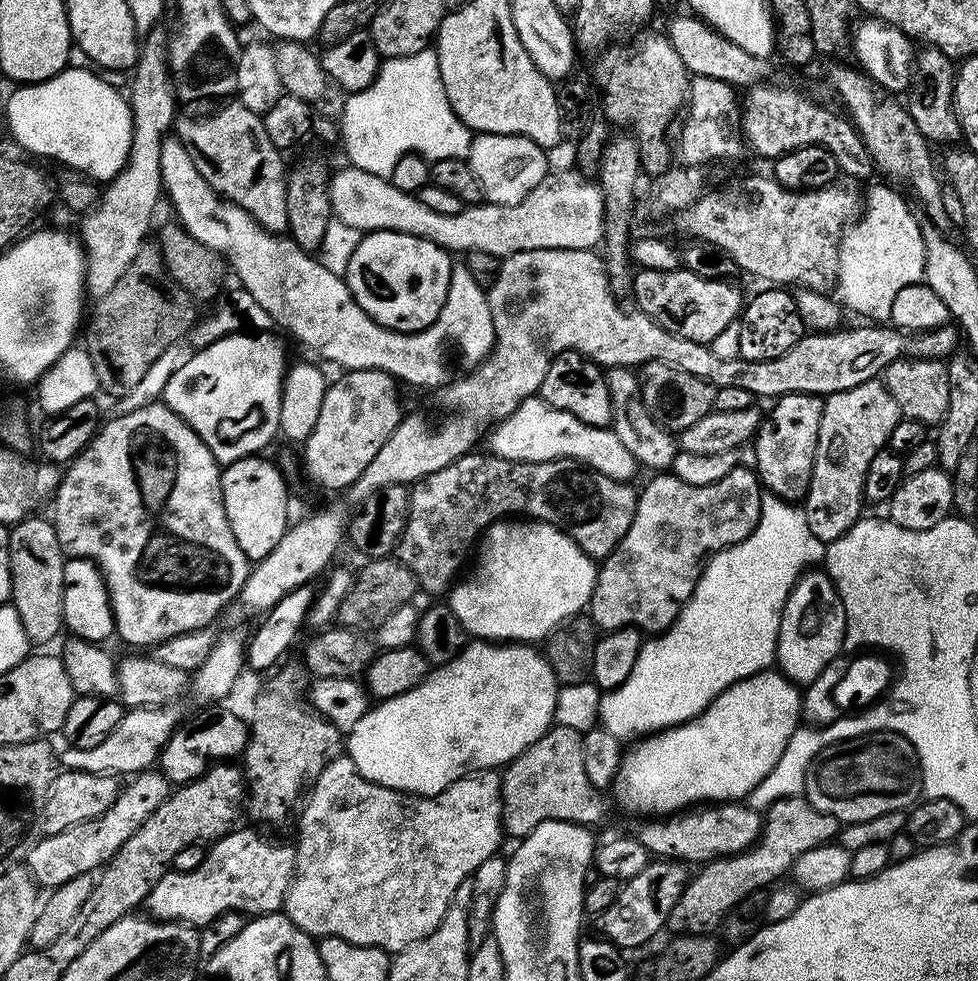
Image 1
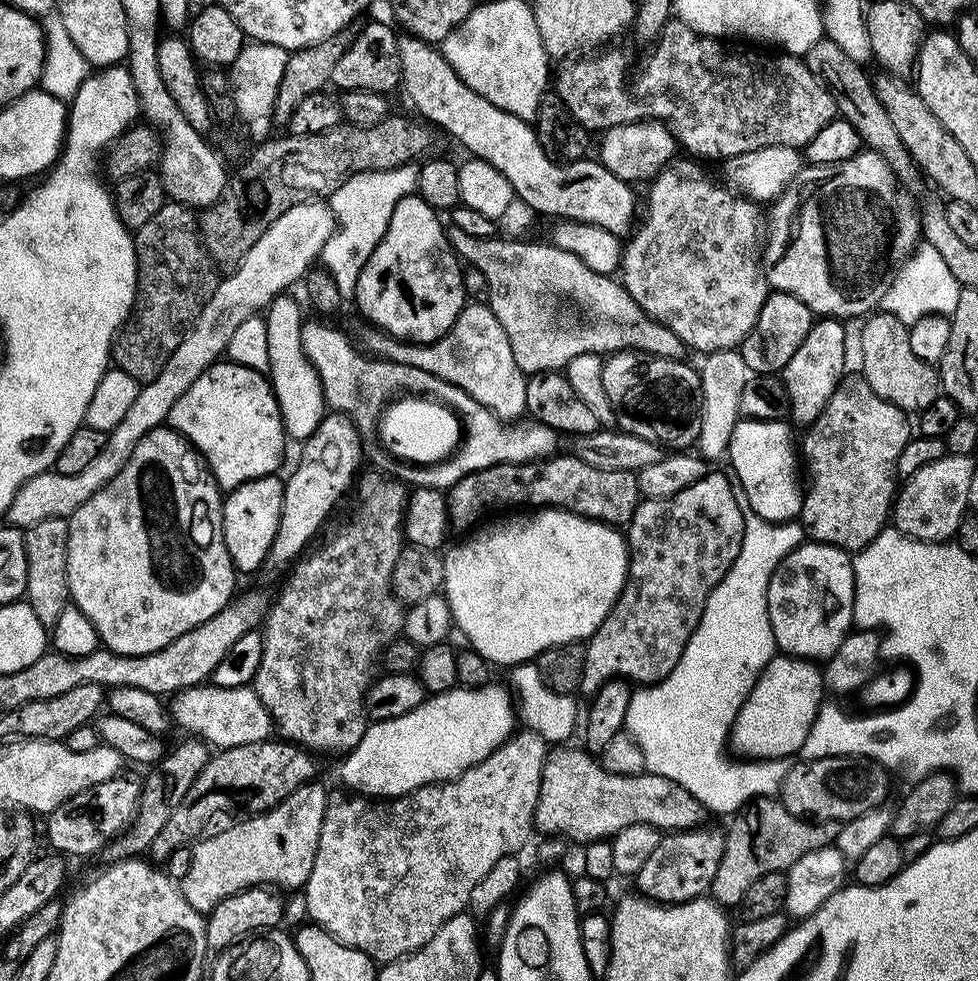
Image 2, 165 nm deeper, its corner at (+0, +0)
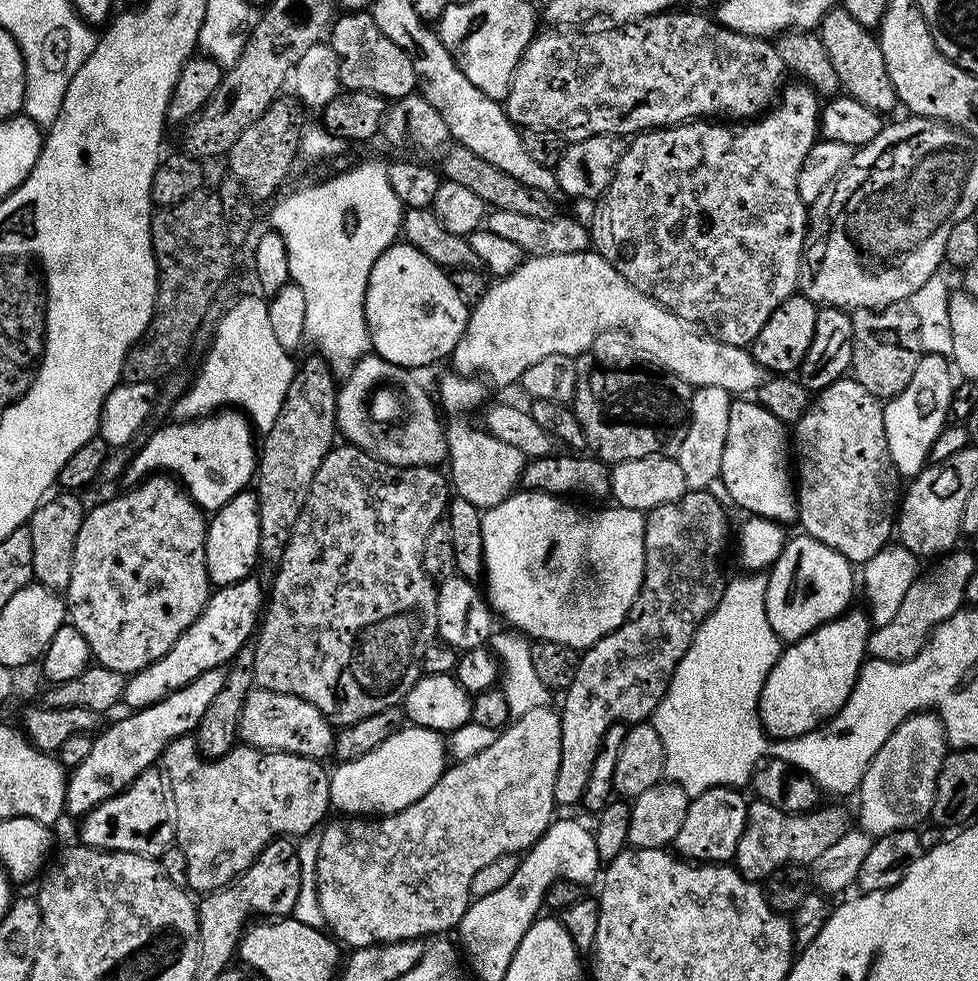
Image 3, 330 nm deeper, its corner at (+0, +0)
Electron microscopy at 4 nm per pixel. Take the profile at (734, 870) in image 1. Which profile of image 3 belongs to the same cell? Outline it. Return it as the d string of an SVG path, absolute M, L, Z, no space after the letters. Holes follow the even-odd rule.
M753 799L748 806L742 838L738 838L734 861L736 871L748 880L760 882L771 872L787 864L812 866L816 859L822 857L850 829L846 809L819 808L811 814L797 814L784 812L764 800Z

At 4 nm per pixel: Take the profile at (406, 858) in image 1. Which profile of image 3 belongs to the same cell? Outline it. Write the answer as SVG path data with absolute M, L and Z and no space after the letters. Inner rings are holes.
M552 706L528 710L526 714L513 719L507 727L498 731L496 739L490 746L474 753L472 757L465 760L456 760L453 763L453 768L452 765L445 767L443 774L438 778L438 782L434 782L434 786L430 786L430 790L426 790L426 794L422 794L422 798L418 798L418 802L414 802L397 812L392 812L389 816L329 819L323 825L318 836L320 845L316 859L316 897L318 898L318 906L322 910L322 918L327 931L341 945L353 949L376 944L398 943L399 940L420 940L425 938L424 936L432 938L437 934L447 933L444 932L447 928L455 929L459 925L462 914L466 914L468 905L473 899L470 894L470 882L474 879L474 874L478 874L478 870L482 870L482 866L494 862L494 858L527 852L532 845L538 842L540 835L552 825L554 819L552 811L557 811L558 808L554 798L554 778L558 778L558 758L561 750L559 711Z

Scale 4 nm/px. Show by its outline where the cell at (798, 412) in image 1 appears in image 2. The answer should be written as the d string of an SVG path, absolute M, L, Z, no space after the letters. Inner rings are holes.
M820 318L815 321L806 334L806 342L798 346L794 358L786 362L782 379L788 395L788 416L793 425L807 426L815 422L818 414L826 410L830 394L840 385L846 375L844 369L844 328L839 319Z

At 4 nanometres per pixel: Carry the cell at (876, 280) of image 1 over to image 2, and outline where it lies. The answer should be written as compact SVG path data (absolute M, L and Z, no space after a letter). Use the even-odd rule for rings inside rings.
M924 242L895 269L894 275L888 281L886 294L879 302L879 307L894 318L898 318L898 322L911 326L924 317L952 315L960 290L961 285L958 279L950 274L945 259Z

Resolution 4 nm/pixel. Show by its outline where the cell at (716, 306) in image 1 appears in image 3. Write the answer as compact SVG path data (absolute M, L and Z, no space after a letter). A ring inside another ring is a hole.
M789 83L783 89L775 107L751 122L713 122L708 118L697 118L687 124L673 124L670 128L654 128L651 132L633 135L630 140L632 145L629 143L620 155L610 186L599 197L600 212L594 213L590 221L591 243L595 251L600 253L603 260L610 262L610 266L614 266L614 270L618 270L618 274L630 282L630 286L656 300L666 310L678 314L678 318L730 346L742 348L751 345L758 330L766 326L766 318L770 318L776 307L797 291L802 280L800 255L804 252L804 235L808 232L810 208L802 202L798 178L806 162L806 154L810 154L818 139L822 100L808 84L795 83Z

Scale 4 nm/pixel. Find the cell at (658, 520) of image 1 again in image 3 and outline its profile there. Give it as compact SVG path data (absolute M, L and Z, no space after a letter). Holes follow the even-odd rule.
M689 490L681 500L666 502L647 512L644 518L644 577L624 621L592 647L583 649L574 682L563 689L564 705L559 705L560 741L558 778L554 778L557 805L579 805L586 782L594 770L594 758L610 726L643 724L656 711L666 694L678 662L690 650L696 632L724 597L724 551L728 548L729 509L708 490Z

